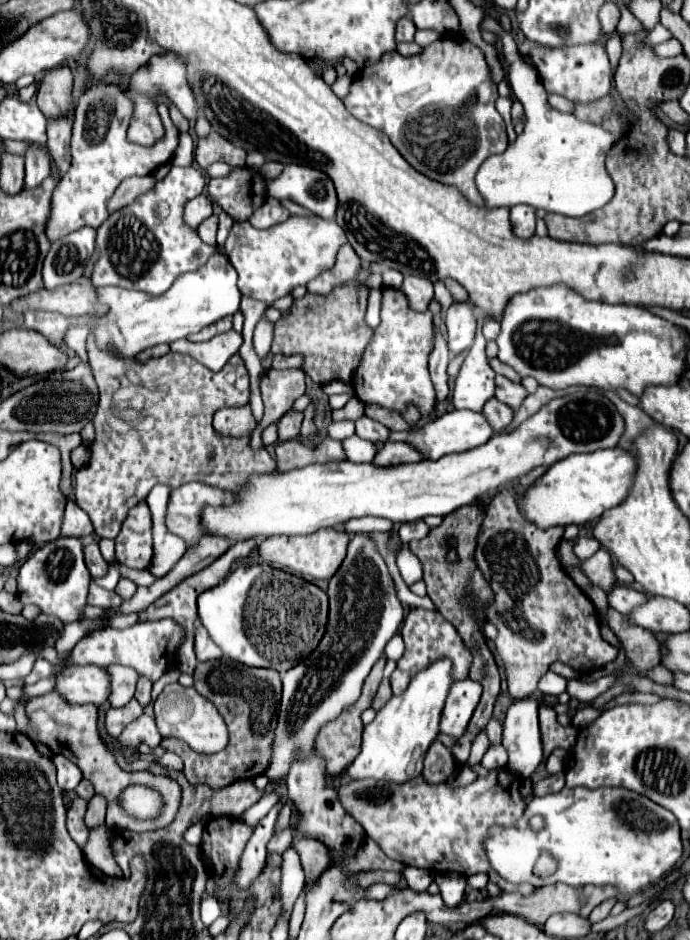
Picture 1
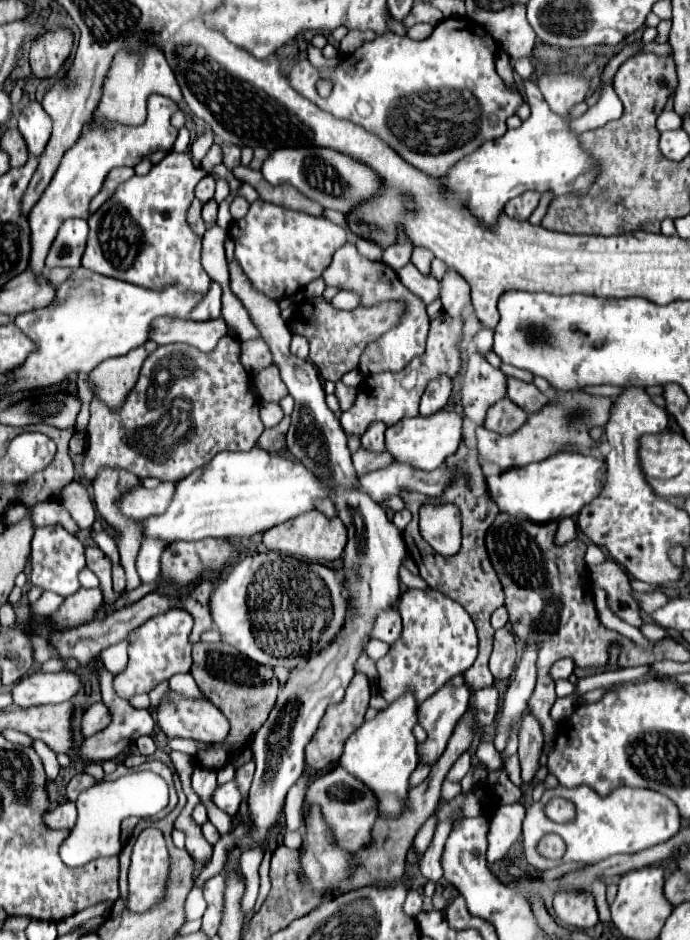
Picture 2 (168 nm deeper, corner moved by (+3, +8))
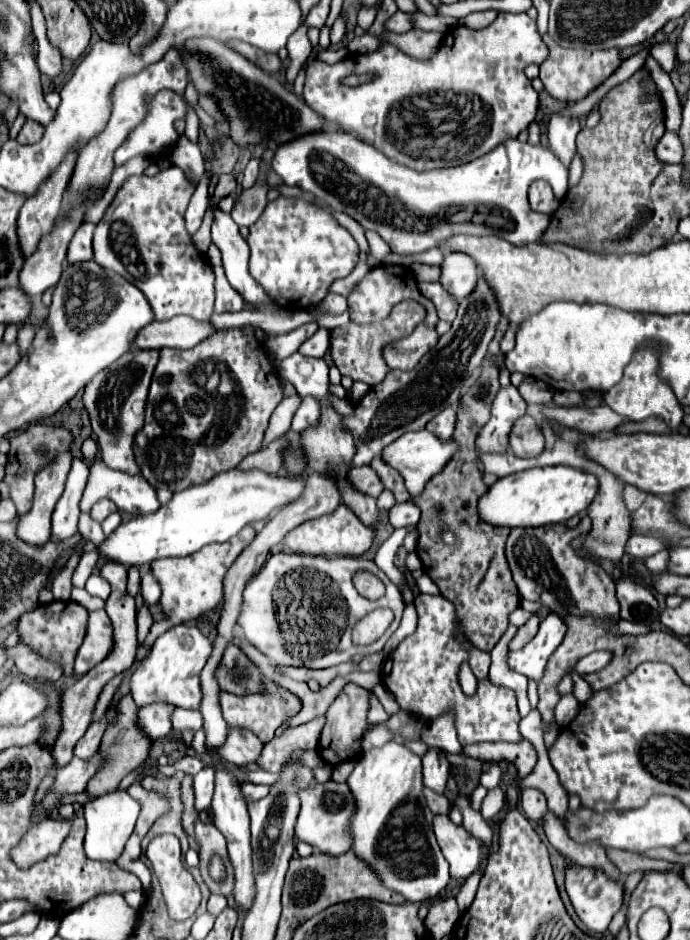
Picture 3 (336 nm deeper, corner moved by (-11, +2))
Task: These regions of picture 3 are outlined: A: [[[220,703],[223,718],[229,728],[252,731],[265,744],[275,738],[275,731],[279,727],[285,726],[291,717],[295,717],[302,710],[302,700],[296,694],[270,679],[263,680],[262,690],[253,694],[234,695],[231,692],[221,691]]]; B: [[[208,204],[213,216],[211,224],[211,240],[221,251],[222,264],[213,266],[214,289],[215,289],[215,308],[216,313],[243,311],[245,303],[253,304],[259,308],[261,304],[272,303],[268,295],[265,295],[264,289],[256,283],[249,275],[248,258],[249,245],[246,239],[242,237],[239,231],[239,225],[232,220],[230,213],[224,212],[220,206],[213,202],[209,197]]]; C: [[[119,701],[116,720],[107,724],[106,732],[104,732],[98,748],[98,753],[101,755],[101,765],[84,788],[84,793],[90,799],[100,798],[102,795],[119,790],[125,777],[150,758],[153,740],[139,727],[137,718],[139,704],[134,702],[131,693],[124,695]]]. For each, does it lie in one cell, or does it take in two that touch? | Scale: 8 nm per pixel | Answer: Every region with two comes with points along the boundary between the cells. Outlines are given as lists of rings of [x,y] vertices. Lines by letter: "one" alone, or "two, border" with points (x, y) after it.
A: one
B: two, border (222, 263), (224, 274), (229, 284), (245, 302)
C: one

